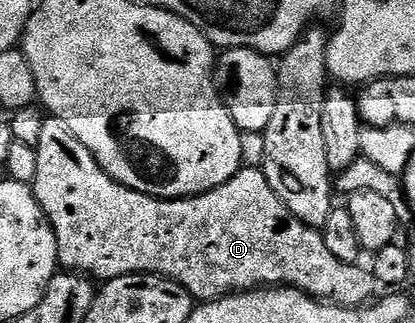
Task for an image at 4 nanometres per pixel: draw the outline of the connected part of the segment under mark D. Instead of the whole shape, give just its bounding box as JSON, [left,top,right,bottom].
[32,116,380,307]

